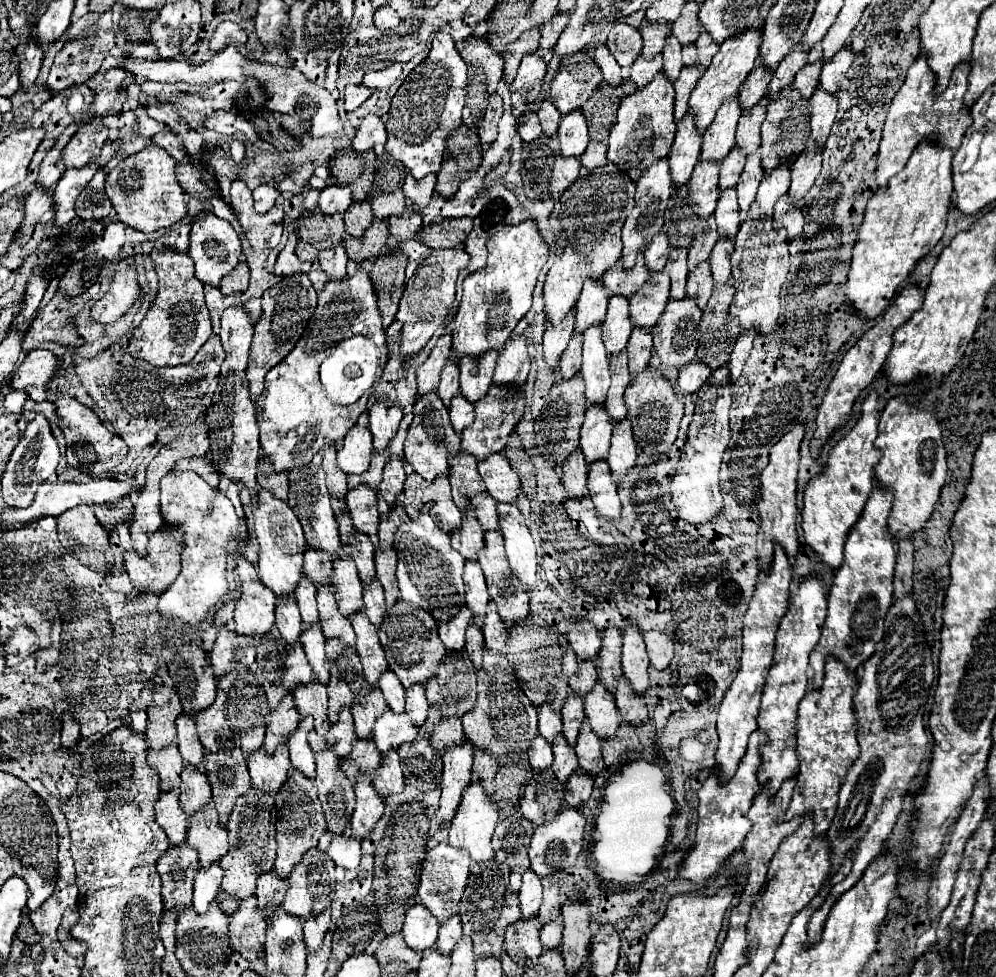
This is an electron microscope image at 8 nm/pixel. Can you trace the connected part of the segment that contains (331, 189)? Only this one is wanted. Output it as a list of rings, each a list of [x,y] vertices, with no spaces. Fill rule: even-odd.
[[[328,185],[322,189],[318,205],[324,215],[336,215],[336,213],[346,213],[348,207],[352,205],[352,193],[348,187],[338,187],[338,185]]]

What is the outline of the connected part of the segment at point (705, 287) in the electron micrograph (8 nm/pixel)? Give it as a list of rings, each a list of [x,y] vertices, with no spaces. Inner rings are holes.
[[[708,261],[700,263],[694,271],[688,273],[688,285],[686,285],[686,297],[692,299],[700,309],[706,307],[710,295],[712,295],[712,273]]]

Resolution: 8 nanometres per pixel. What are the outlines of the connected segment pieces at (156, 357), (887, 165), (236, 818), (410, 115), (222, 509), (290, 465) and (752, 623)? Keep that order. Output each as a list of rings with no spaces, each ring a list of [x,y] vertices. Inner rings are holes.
[[[158,247],[152,249],[150,257],[154,259],[156,265],[160,291],[144,321],[134,331],[128,345],[128,353],[156,367],[182,365],[194,359],[196,351],[206,343],[206,339],[212,333],[210,315],[202,293],[204,285],[196,279],[194,261],[188,255],[178,255],[172,251],[172,247]]]
[[[920,55],[910,65],[906,81],[894,95],[890,109],[888,109],[886,123],[884,123],[884,135],[880,141],[878,167],[876,167],[876,179],[878,179],[880,187],[884,187],[890,177],[894,177],[896,173],[900,173],[904,169],[908,157],[912,155],[912,151],[920,139],[936,139],[940,145],[950,147],[950,149],[960,147],[960,139],[964,137],[966,129],[972,125],[972,119],[960,119],[970,69],[972,69],[970,61],[958,63],[952,73],[948,89],[944,93],[932,93],[936,89],[936,75],[928,67],[928,57]]]
[[[250,789],[246,797],[240,797],[236,803],[236,809],[232,811],[226,829],[228,829],[228,853],[220,859],[220,867],[224,871],[222,889],[228,895],[234,895],[238,899],[246,899],[256,889],[256,879],[270,869],[274,869],[274,857],[276,857],[276,807],[274,799],[268,793],[256,793],[256,789]]]
[[[438,33],[432,41],[430,55],[406,77],[406,81],[396,91],[386,121],[386,149],[392,157],[402,161],[414,179],[422,179],[428,173],[440,171],[446,137],[462,123],[466,91],[468,67],[456,51],[452,37],[448,33]]]
[[[194,471],[168,473],[162,479],[160,509],[164,519],[168,515],[168,529],[180,531],[184,535],[184,549],[180,575],[160,595],[158,627],[162,627],[162,621],[174,619],[186,621],[190,627],[198,627],[200,621],[204,621],[210,611],[228,595],[230,583],[226,579],[226,565],[230,559],[230,545],[234,547],[242,543],[246,535],[230,499],[222,491],[210,487]]]
[[[362,269],[344,281],[324,285],[318,293],[318,307],[294,351],[266,375],[264,393],[256,401],[256,419],[260,427],[260,447],[276,473],[286,473],[310,463],[320,449],[344,439],[366,411],[368,397],[360,397],[360,401],[352,405],[336,405],[328,401],[320,383],[320,361],[328,357],[328,349],[332,349],[336,341],[352,335],[386,337],[370,277]]]
[[[776,543],[774,545],[774,557],[770,561],[770,567],[766,571],[760,571],[760,579],[754,587],[754,597],[750,601],[750,607],[744,617],[744,631],[742,631],[742,665],[732,681],[730,689],[726,691],[720,711],[718,711],[718,753],[716,761],[720,765],[722,779],[730,779],[736,773],[736,767],[740,759],[746,753],[748,737],[758,727],[756,717],[760,711],[760,699],[764,681],[768,677],[768,671],[774,661],[774,639],[778,631],[778,623],[784,617],[784,609],[788,609],[788,597],[790,597],[790,583],[792,583],[792,565],[788,561],[786,551]]]

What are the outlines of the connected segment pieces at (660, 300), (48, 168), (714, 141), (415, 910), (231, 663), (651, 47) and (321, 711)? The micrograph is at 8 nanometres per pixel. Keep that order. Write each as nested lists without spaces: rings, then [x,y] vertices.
[[[660,271],[650,275],[650,279],[630,299],[632,325],[644,331],[650,331],[668,303],[668,297],[670,297],[668,291],[670,291],[668,273]]]
[[[70,125],[56,141],[56,145],[46,153],[44,161],[40,163],[40,171],[38,171],[38,181],[36,185],[42,189],[52,189],[56,185],[56,181],[62,177],[64,173],[64,165],[60,165],[58,157],[60,157],[60,149],[70,141],[70,135],[76,131],[78,125]]]
[[[732,97],[732,101],[726,101],[718,109],[718,113],[712,121],[712,127],[708,127],[704,133],[700,161],[722,163],[726,159],[726,155],[734,147],[734,133],[736,133],[740,115],[742,115],[742,109],[740,109],[740,103],[736,101],[736,97]]]
[[[414,905],[406,911],[406,919],[402,925],[402,937],[406,945],[414,951],[424,951],[434,947],[438,937],[438,921],[424,909],[422,905]]]
[[[226,627],[218,631],[214,649],[210,651],[210,663],[212,663],[212,671],[214,671],[216,679],[220,679],[228,671],[236,671],[236,669],[242,669],[242,667],[250,669],[254,665],[254,659],[256,659],[256,647],[254,647],[254,641],[250,637],[240,637],[238,633],[234,633]]]
[[[644,21],[640,33],[642,33],[642,39],[644,39],[642,57],[648,59],[648,61],[652,61],[652,57],[656,57],[658,53],[662,53],[664,43],[666,43],[668,33],[670,33],[670,27],[668,27],[668,21],[656,21],[656,23]]]
[[[316,681],[302,685],[300,689],[294,689],[294,701],[300,717],[314,717],[314,731],[318,735],[326,735],[330,729],[330,721],[326,717],[326,687],[316,685]]]

